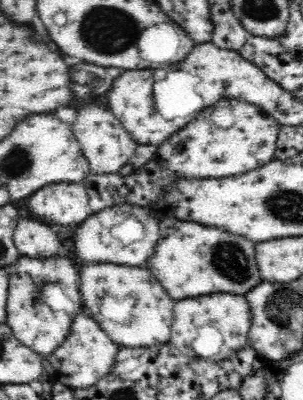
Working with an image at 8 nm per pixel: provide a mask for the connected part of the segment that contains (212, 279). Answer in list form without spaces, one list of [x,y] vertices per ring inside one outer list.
[[[162,219],[159,225],[160,241],[146,263],[152,275],[162,283],[172,299],[200,297],[210,293],[246,293],[261,283],[256,267],[256,245],[244,237],[226,233],[218,227],[202,225],[196,221]]]

